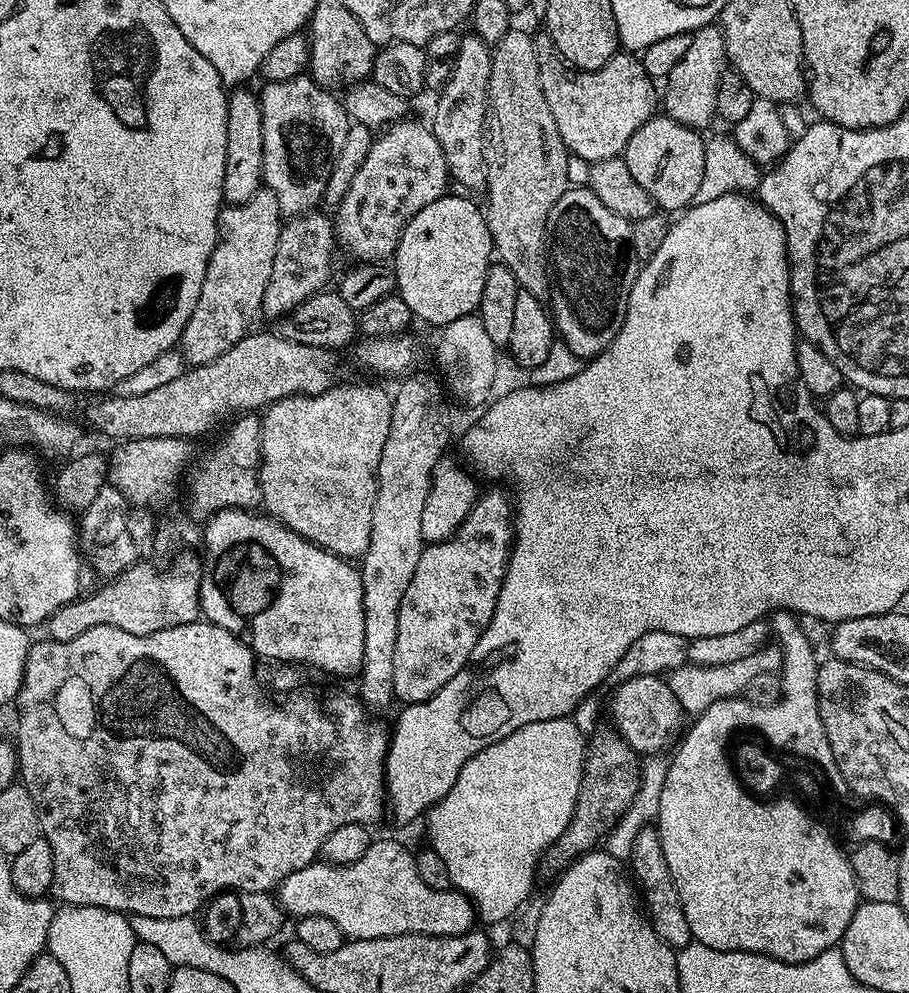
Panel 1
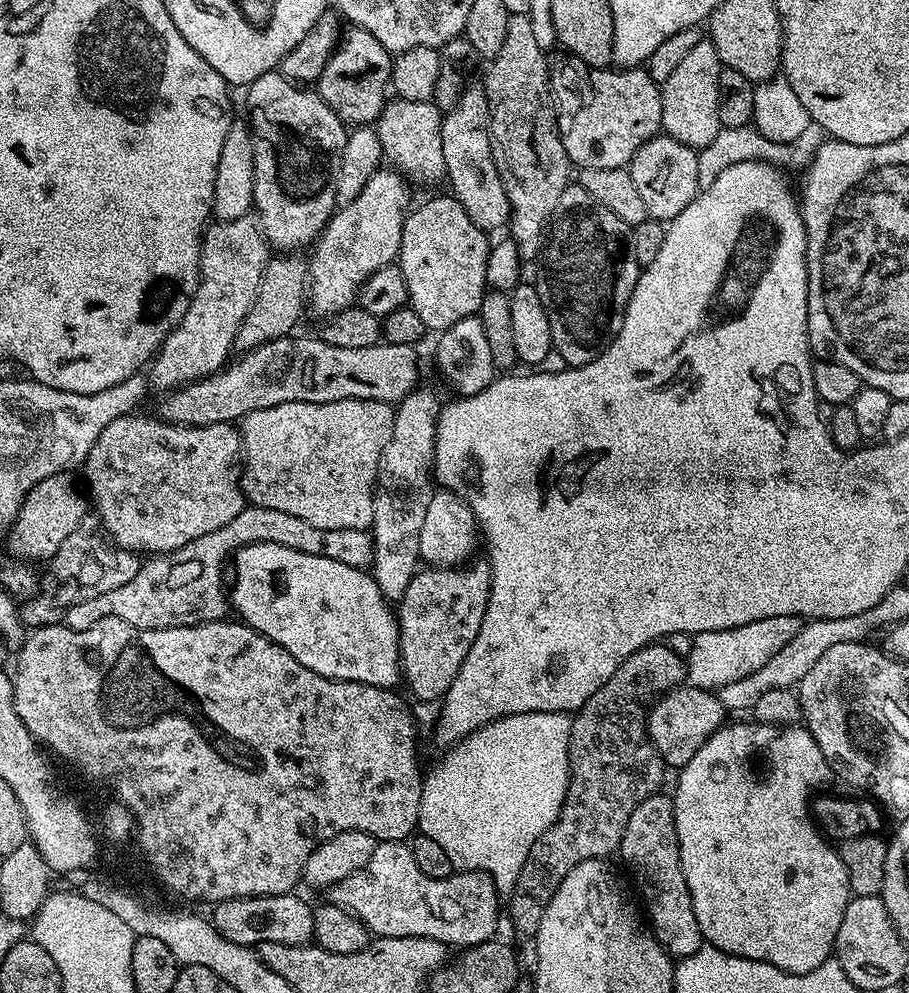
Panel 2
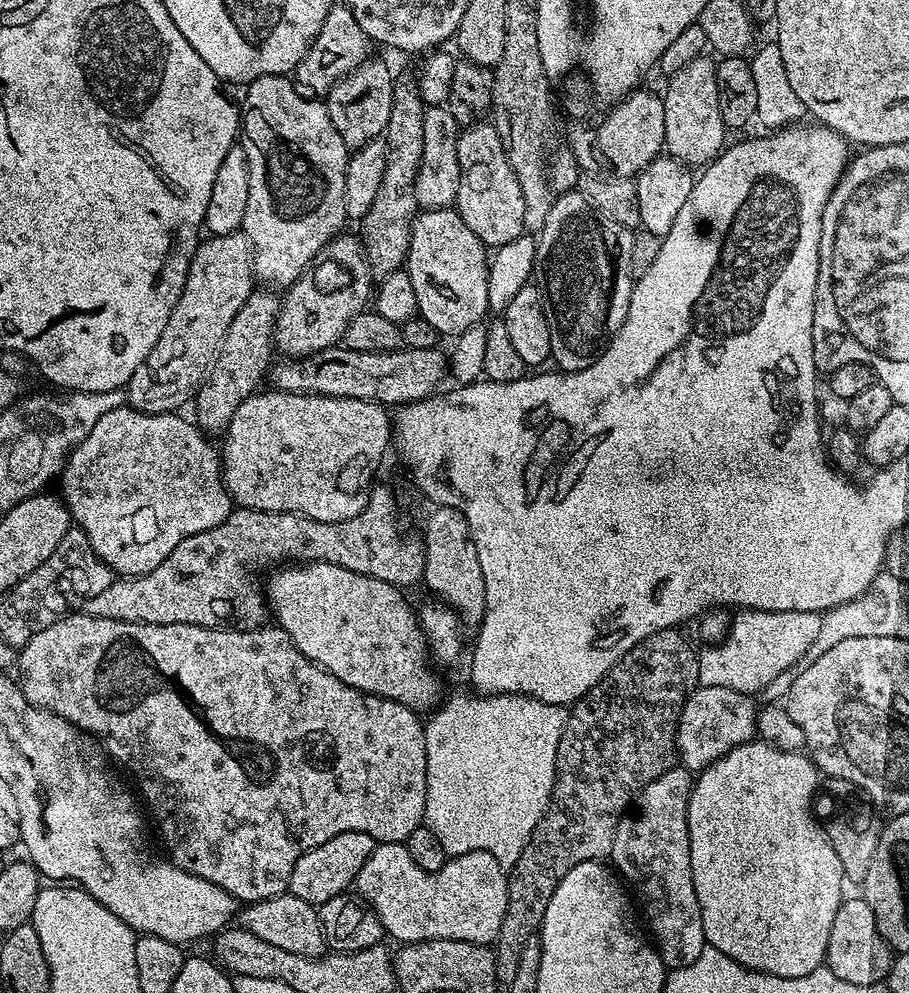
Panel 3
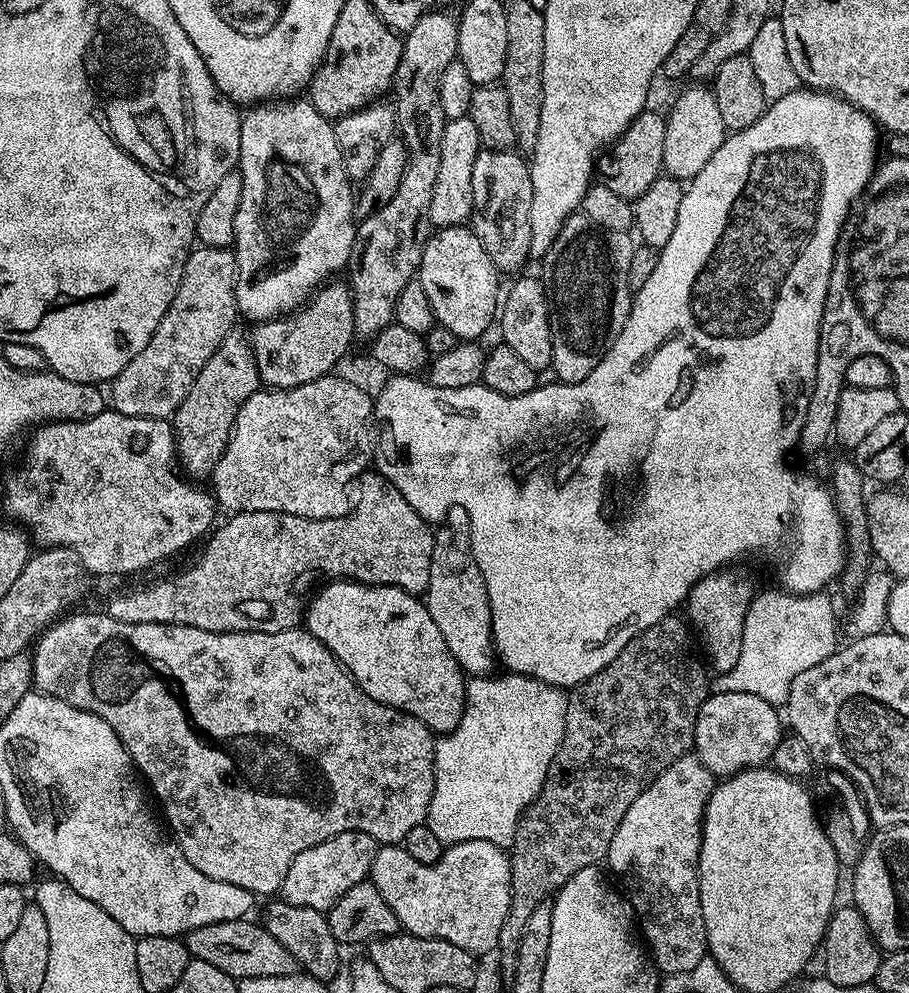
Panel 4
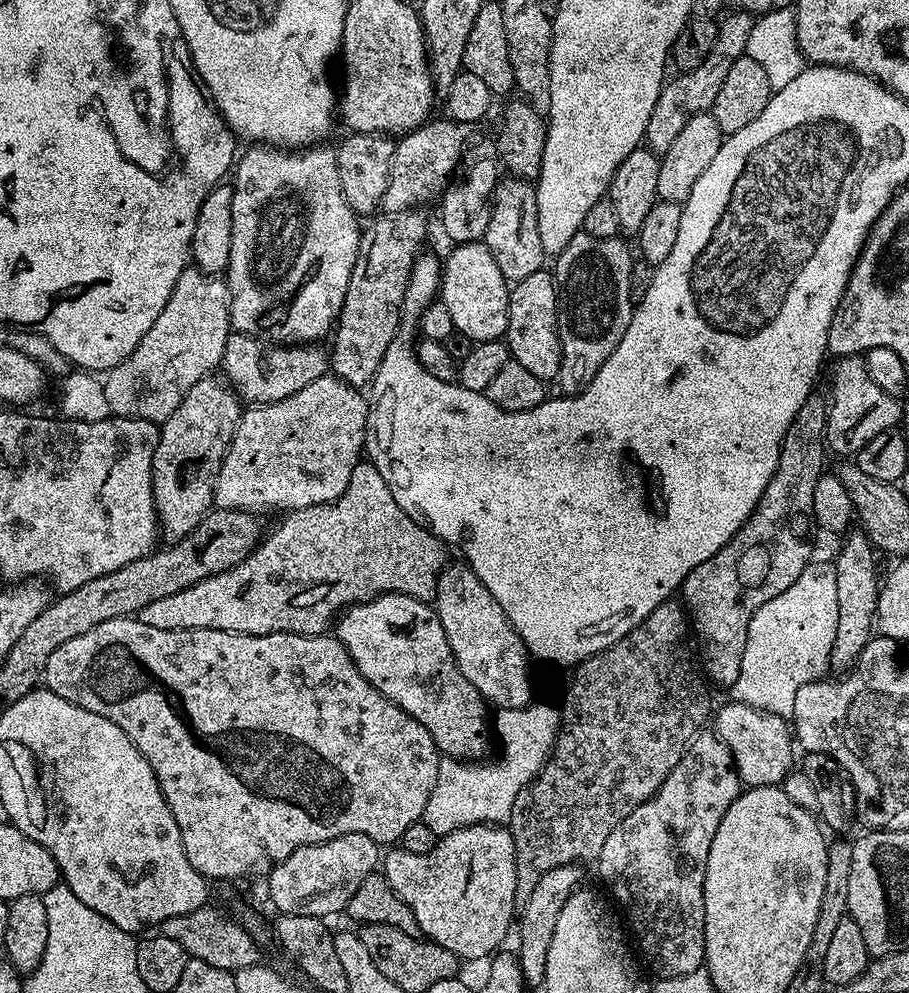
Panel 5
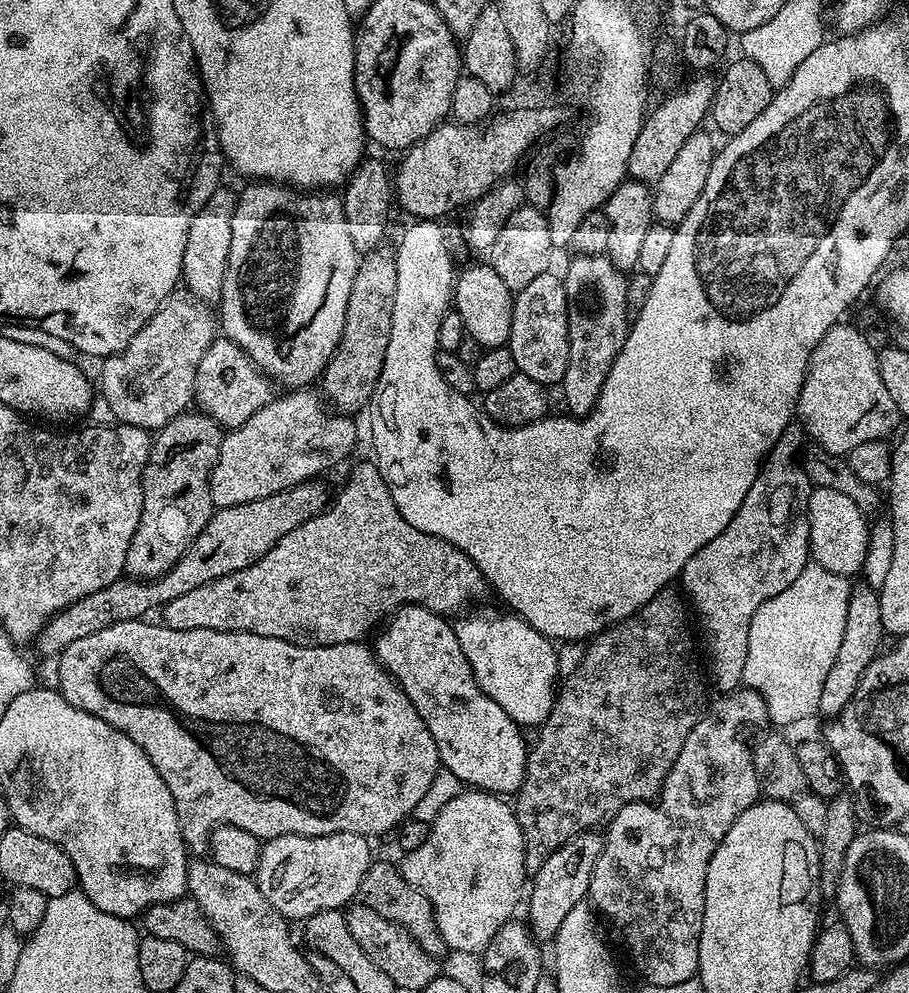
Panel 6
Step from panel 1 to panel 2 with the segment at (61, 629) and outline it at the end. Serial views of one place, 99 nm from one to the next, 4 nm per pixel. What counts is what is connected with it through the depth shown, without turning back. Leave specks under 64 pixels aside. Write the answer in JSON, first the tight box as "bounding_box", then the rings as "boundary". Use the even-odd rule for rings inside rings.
{"bounding_box":[63,506,373,630],"boundary":[[[246,506],[242,514],[238,514],[231,522],[226,522],[218,530],[210,530],[210,534],[202,534],[202,538],[194,538],[194,542],[186,542],[173,552],[153,555],[140,565],[134,579],[126,582],[126,586],[118,586],[118,590],[110,590],[110,594],[98,594],[98,598],[90,598],[90,602],[78,602],[64,611],[63,623],[72,630],[86,630],[94,626],[103,616],[122,618],[122,622],[130,622],[135,628],[158,630],[159,628],[185,628],[195,624],[209,624],[215,620],[225,619],[230,612],[230,596],[226,591],[226,564],[224,559],[231,557],[247,544],[258,542],[274,542],[278,546],[290,546],[294,550],[302,550],[306,554],[318,554],[322,558],[334,558],[338,562],[346,562],[346,566],[367,569],[372,564],[373,533],[359,528],[358,530],[322,530],[318,526],[310,526],[302,518],[294,518],[294,514],[285,514],[283,510],[270,510]]]}

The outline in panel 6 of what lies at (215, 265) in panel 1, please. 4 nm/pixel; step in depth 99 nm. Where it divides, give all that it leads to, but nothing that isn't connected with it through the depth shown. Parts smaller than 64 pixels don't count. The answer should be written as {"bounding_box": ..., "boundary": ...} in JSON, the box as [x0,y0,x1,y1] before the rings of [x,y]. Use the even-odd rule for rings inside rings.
{"bounding_box":[98,290,218,430],"boundary":[[[177,290],[170,293],[167,298],[162,302],[162,306],[152,315],[146,322],[146,326],[142,326],[142,330],[138,330],[138,334],[134,334],[134,338],[130,338],[130,342],[122,351],[113,356],[103,357],[100,368],[100,384],[98,380],[98,392],[106,398],[106,402],[110,402],[110,410],[113,417],[121,424],[129,424],[130,426],[138,426],[145,430],[159,430],[166,427],[173,418],[180,415],[193,403],[194,389],[196,387],[196,375],[198,374],[198,362],[202,358],[202,354],[206,354],[206,350],[212,345],[212,341],[218,335],[218,320],[214,315],[213,309],[209,305],[203,304],[200,300],[196,299],[191,292],[187,290]]]}

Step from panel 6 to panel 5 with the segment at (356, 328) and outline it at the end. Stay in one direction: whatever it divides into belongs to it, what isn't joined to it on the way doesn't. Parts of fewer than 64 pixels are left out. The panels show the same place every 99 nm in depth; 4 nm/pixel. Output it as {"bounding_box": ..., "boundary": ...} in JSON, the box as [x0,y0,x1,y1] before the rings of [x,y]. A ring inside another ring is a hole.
{"bounding_box":[330,208,428,385],"boundary":[[[408,208],[404,212],[380,214],[371,221],[373,224],[369,228],[361,231],[358,258],[350,274],[330,347],[331,371],[348,384],[371,385],[378,366],[382,366],[386,346],[394,342],[396,331],[400,329],[400,307],[410,282],[410,270],[428,236],[428,220],[420,212],[423,211]]]}

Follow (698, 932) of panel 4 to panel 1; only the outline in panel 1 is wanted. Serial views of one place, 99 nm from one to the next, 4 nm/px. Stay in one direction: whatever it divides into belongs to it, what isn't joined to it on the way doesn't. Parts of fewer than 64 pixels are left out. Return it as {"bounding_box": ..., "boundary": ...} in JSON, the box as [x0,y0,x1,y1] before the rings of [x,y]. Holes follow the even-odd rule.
{"bounding_box":[630,826,693,950],"boundary":[[[649,826],[641,830],[638,838],[634,838],[630,857],[630,872],[642,893],[642,904],[646,909],[649,922],[654,926],[658,938],[677,950],[693,943],[690,922],[686,922],[686,910],[682,910],[682,898],[678,898],[678,890],[674,886],[674,878],[670,878],[670,866],[666,866],[666,854],[660,833],[655,827]]]}

